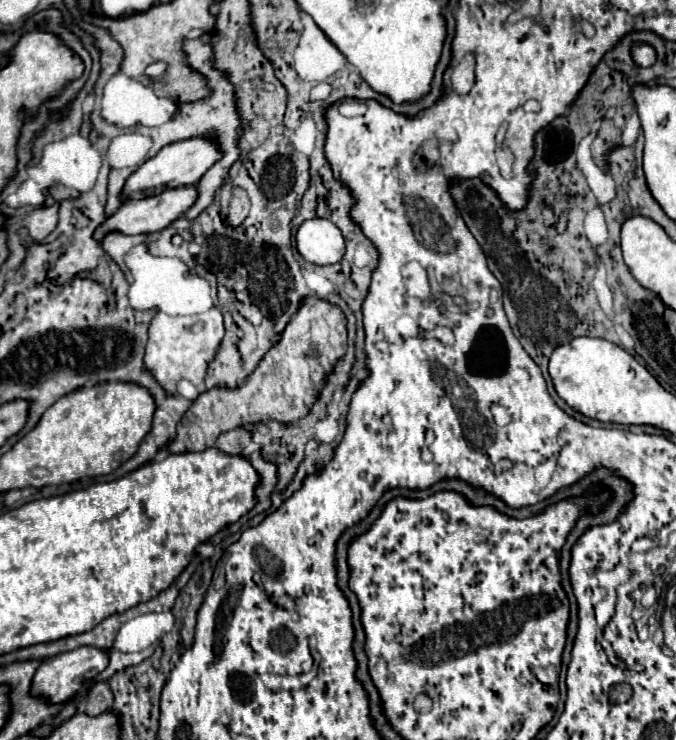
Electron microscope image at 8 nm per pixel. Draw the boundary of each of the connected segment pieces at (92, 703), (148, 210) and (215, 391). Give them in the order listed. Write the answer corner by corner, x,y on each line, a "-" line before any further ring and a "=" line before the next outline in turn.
96,682
96,684
90,688
90,692
88,692
86,712
88,712
90,716
98,716
98,714
110,710
110,708
112,708
112,702
114,702
114,698
112,698
110,686
108,686
106,682
=
190,184
184,188
166,188
164,192
160,192
156,196
146,196
142,200
124,200
124,204
118,208
118,212
114,216
110,216
96,230
94,236
102,238
110,230
120,230
124,234
150,234
150,232
164,230
174,220
178,220
188,208
192,208
194,202
196,202
196,184
=
304,298
300,300
298,312
292,316
292,320
286,324
284,332
280,332
280,340
262,356
256,370
236,388
228,386
214,386
210,390
204,390
190,410
184,414
184,418
178,424
176,438
168,446
170,452
200,452
206,448
212,448
216,444
216,438
222,432
234,430
242,424
258,424
258,422
282,422
292,424
302,418
306,418
318,398
318,388
324,388
326,376
334,370
336,362
346,354
346,342
348,342
348,328
346,328
346,314
340,306
330,304
320,298

